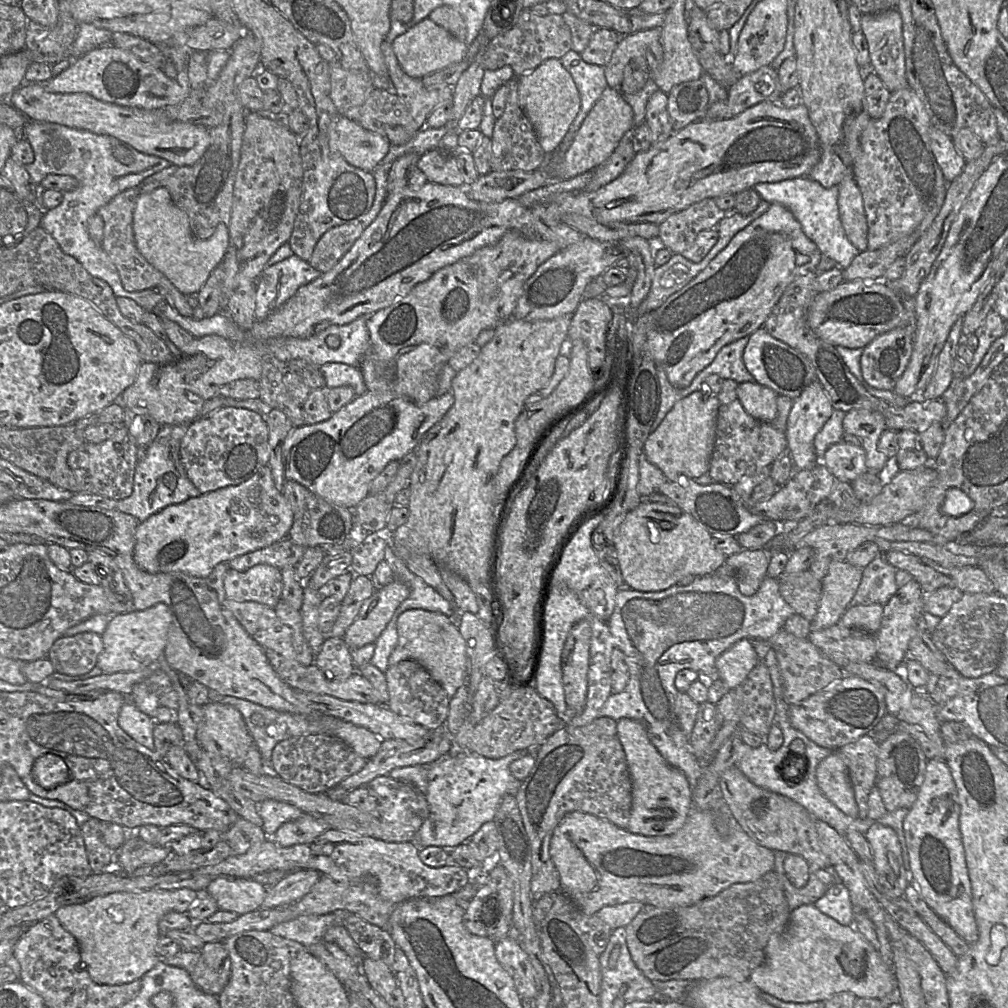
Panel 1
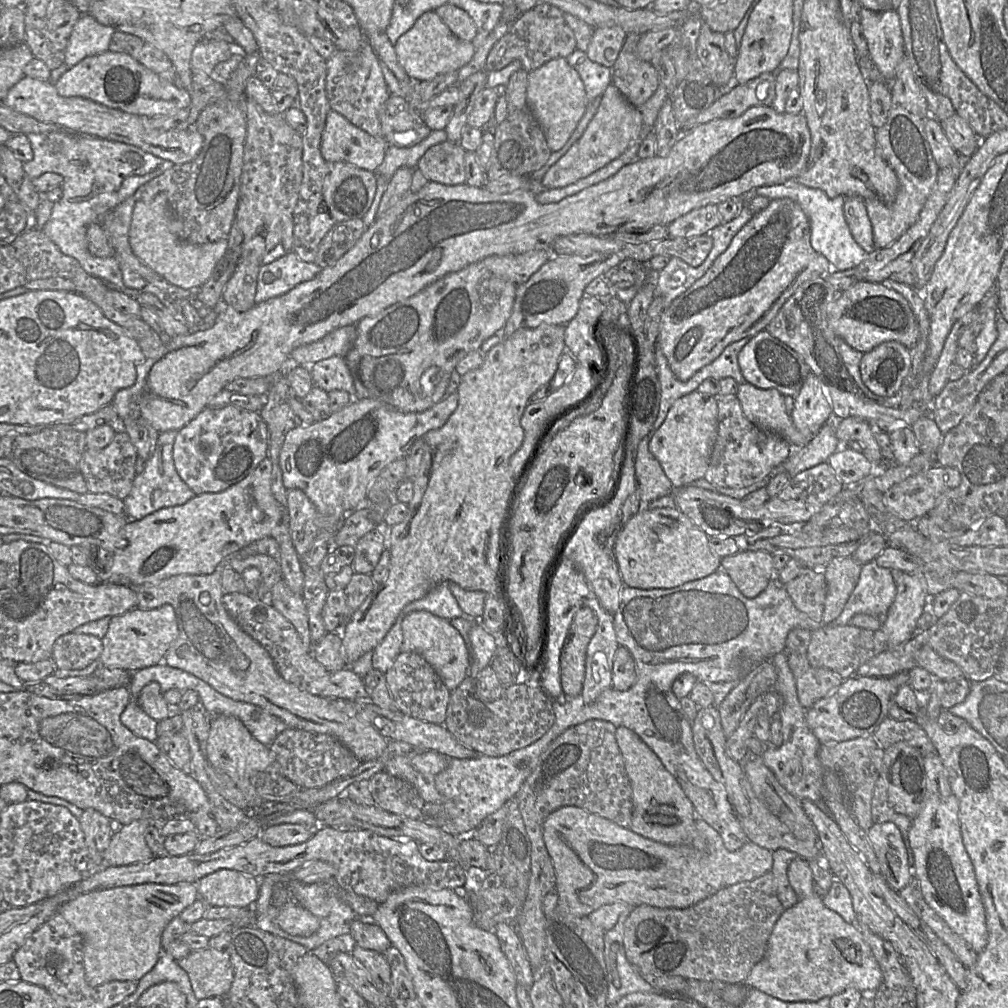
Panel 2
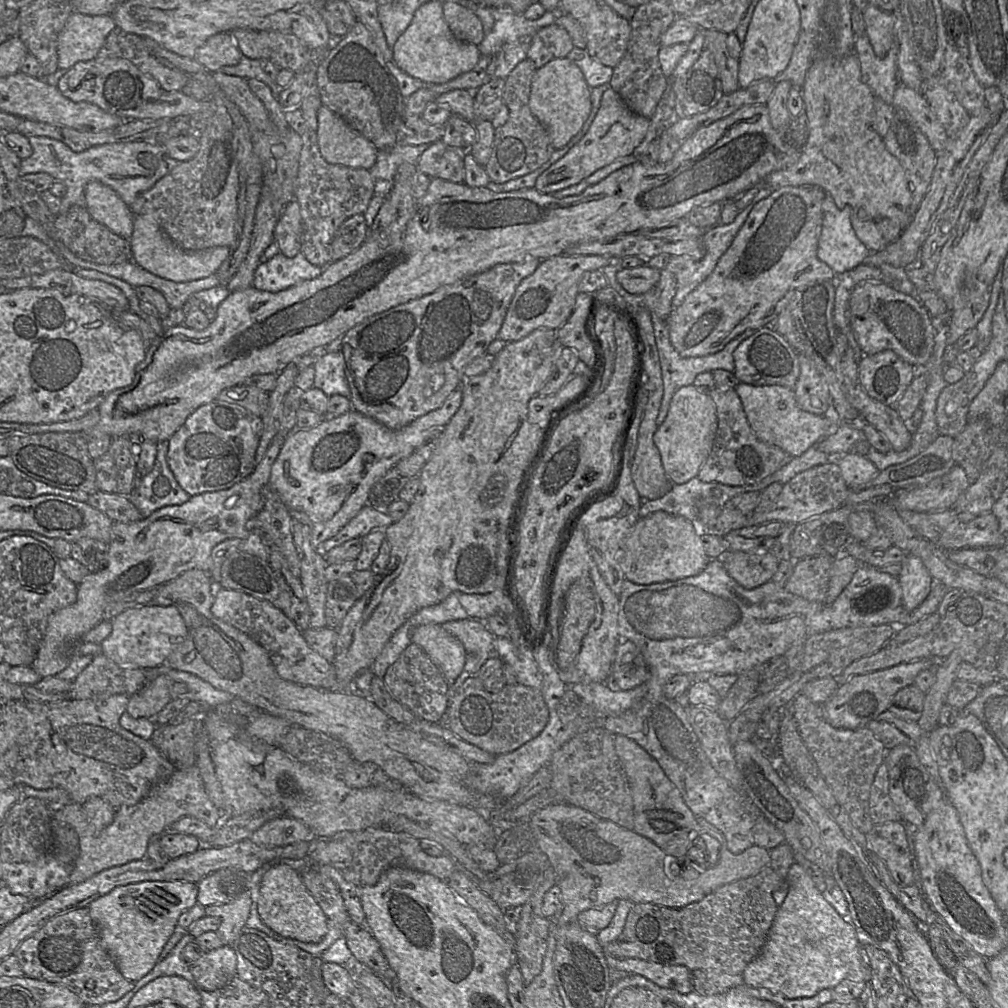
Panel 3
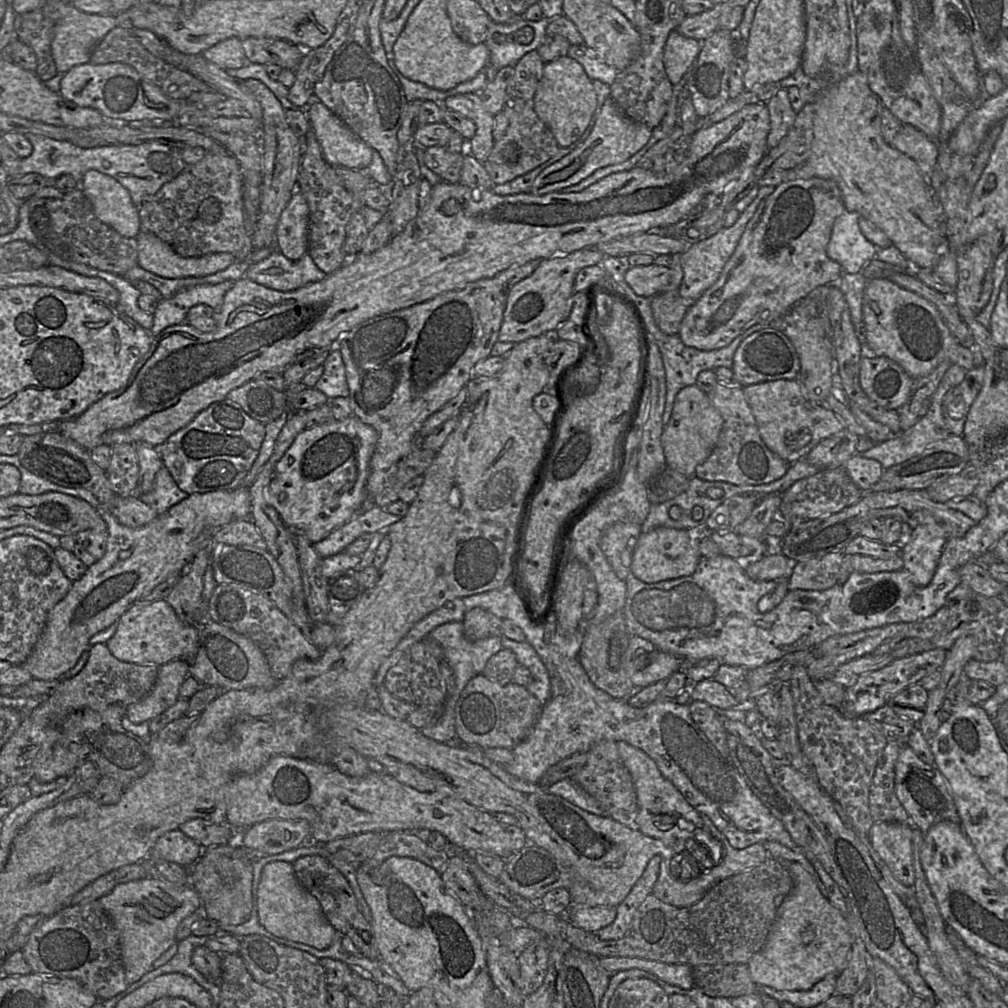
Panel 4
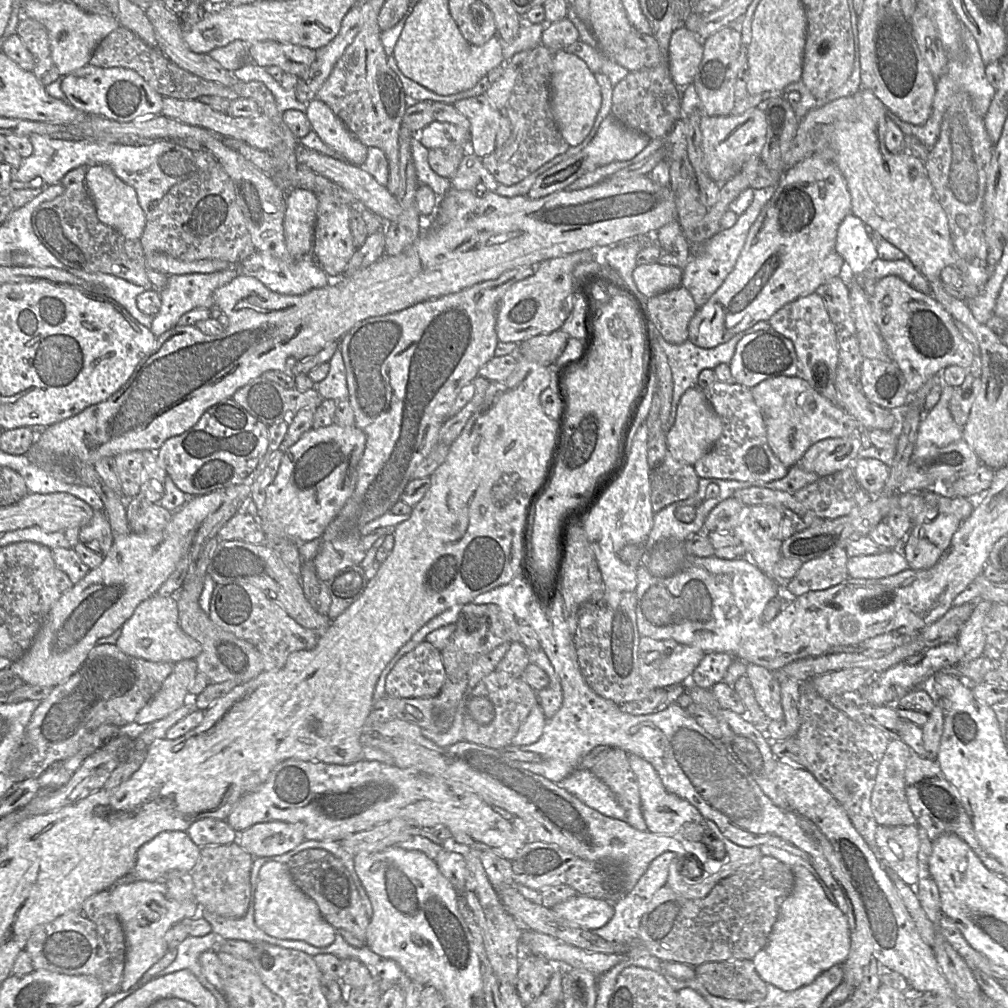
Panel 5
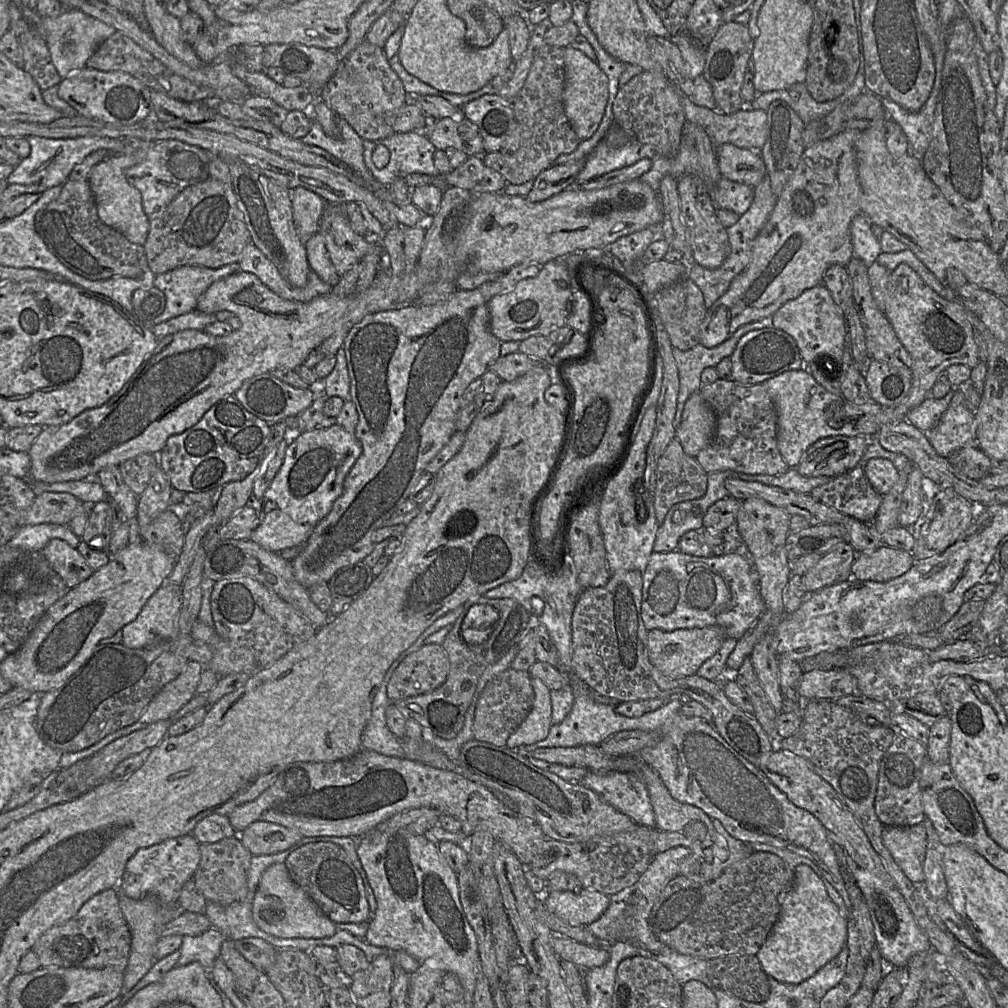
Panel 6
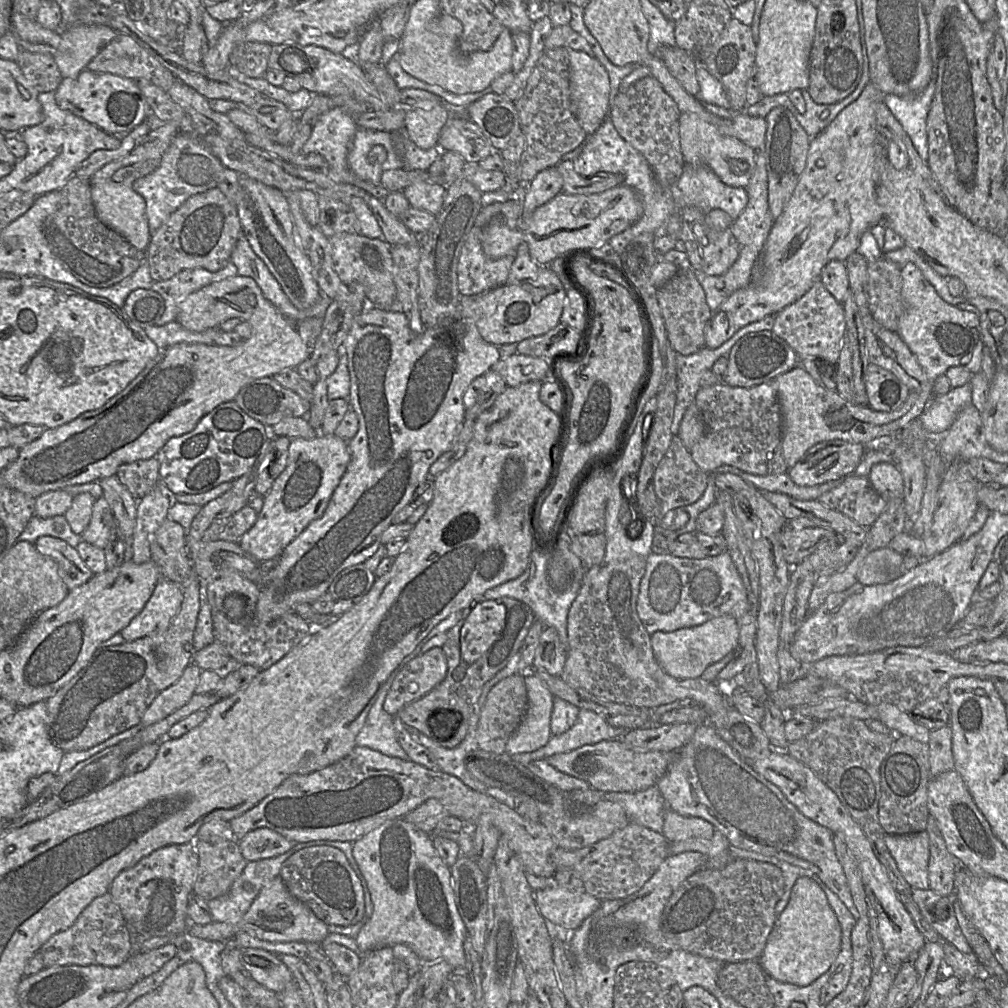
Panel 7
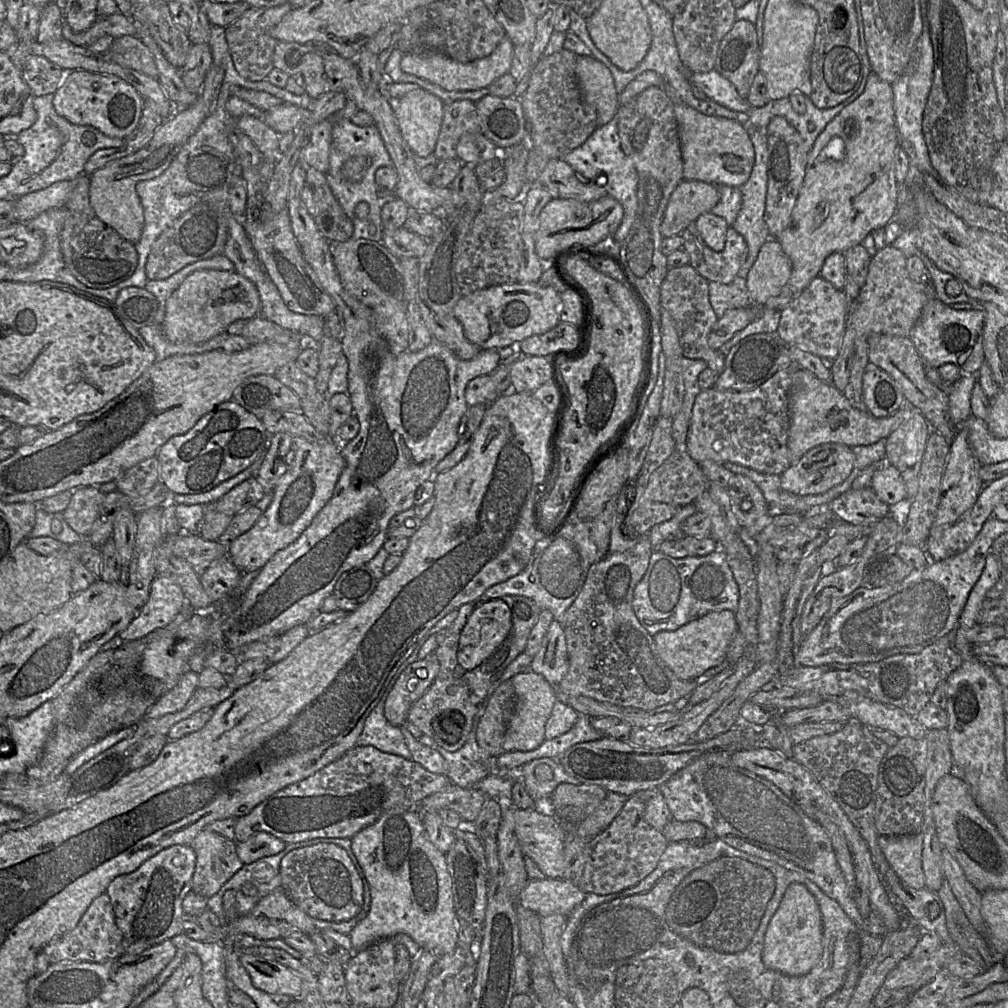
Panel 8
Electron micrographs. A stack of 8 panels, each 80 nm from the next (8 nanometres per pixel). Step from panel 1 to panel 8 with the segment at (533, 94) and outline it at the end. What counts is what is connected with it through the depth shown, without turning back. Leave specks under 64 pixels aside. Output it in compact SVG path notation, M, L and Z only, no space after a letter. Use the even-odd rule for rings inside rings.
M578 56L576 74L585 103L596 113L597 126L607 124L619 109L619 94L610 70L593 56Z

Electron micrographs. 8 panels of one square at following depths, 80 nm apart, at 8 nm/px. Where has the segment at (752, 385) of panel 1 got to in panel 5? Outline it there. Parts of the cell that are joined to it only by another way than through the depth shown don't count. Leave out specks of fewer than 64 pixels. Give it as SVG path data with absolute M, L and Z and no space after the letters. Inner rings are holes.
M799 375L766 379L750 389L764 420L768 445L787 468L798 464L816 442L858 435L861 429L854 417L832 404Z

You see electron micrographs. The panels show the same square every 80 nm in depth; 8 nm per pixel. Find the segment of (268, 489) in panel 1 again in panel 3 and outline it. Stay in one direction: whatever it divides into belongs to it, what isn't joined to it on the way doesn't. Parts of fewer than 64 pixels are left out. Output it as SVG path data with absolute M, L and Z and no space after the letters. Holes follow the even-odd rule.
M279 432L253 472L229 489L191 496L182 505L165 506L136 522L113 522L106 565L90 572L78 584L74 604L49 617L45 635L31 667L42 678L57 675L68 667L74 655L74 646L82 641L83 635L105 620L105 610L109 605L135 592L158 588L191 569L209 573L212 551L218 543L249 536L249 522L263 508L265 487L268 486L272 466L287 435Z

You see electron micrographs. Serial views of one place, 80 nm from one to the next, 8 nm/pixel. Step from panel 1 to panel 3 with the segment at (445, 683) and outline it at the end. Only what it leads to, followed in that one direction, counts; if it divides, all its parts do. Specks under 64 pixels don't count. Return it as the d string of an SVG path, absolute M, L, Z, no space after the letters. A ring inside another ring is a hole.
M441 625L417 626L412 632L411 641L425 651L440 669L449 685L462 672L466 661L464 646L456 637L445 631Z

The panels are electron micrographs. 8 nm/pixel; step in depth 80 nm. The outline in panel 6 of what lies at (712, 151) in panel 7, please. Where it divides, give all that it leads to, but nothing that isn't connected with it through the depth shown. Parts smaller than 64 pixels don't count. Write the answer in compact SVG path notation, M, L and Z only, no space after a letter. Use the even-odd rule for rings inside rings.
M725 143L715 149L721 175L730 181L752 188L767 175L761 155L757 151Z

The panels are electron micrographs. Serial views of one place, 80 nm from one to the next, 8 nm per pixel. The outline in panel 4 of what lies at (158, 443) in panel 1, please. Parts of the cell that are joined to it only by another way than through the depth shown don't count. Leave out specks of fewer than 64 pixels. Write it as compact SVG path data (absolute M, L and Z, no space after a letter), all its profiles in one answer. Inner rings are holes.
M162 461L162 466L154 479L153 488L149 492L143 493L139 499L159 515L187 497L188 494L177 486Z

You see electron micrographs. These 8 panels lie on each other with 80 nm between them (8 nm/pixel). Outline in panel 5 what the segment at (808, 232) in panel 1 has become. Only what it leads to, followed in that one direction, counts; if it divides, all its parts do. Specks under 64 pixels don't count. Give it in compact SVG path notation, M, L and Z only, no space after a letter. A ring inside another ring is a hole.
M849 213L837 231L836 251L846 262L848 272L855 276L862 275L878 257L876 242L869 230L859 217Z

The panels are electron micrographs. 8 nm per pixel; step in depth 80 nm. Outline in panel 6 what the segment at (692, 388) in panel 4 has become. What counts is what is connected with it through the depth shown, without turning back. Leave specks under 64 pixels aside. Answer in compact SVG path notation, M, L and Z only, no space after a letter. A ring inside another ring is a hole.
M695 392L684 404L675 438L687 455L696 457L712 441L715 427L716 418L713 410L699 392Z

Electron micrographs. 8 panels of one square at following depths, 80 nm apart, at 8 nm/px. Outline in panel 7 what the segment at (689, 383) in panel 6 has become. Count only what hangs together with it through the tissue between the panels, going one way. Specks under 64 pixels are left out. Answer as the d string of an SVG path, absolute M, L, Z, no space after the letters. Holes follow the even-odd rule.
M768 315L757 322L748 324L716 349L704 347L691 355L676 354L677 392L674 417L670 427L672 435L678 435L682 417L688 406L694 402L696 393L701 388L699 383L701 374L711 369L719 358L728 357L731 348L745 335L752 332L772 330L774 321L775 315Z

